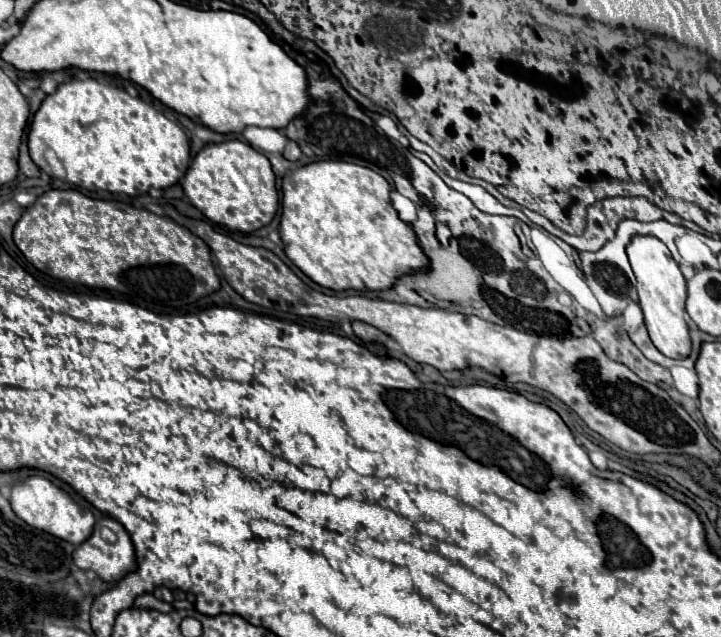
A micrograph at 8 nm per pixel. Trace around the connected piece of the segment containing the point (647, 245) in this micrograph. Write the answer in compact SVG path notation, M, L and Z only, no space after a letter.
M634 235L626 247L632 271L636 275L638 303L644 313L644 321L654 347L672 359L682 359L690 355L690 335L684 321L686 303L686 279L672 259L668 247L654 235Z

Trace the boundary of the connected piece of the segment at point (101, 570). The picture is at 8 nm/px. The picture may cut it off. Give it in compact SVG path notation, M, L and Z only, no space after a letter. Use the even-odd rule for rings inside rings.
M102 517L96 521L92 535L76 547L72 553L74 565L80 569L92 569L104 581L118 581L126 573L134 571L134 545L126 529L112 517ZM106 527L114 531L116 541L108 543L100 537L100 529Z

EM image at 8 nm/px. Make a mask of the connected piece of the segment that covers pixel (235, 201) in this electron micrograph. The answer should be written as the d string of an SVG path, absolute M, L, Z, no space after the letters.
M238 139L202 147L182 179L182 189L190 203L200 209L208 221L232 231L256 231L268 225L278 211L276 177L270 161L260 151Z

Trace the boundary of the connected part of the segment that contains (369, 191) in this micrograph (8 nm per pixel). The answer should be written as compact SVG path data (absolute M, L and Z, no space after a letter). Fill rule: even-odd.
M312 161L282 177L280 239L288 259L314 283L332 291L388 289L396 277L428 265L428 259L416 243L414 231L408 223L398 219L390 203L388 181L368 167L346 161Z

